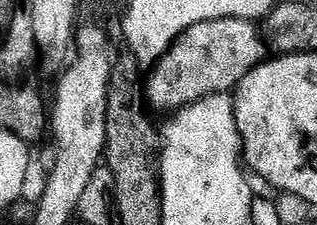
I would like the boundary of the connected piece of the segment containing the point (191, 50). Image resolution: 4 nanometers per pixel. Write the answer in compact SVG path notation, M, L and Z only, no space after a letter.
M217 19L216 21L204 21L200 25L192 25L179 39L175 39L168 53L164 53L161 59L149 68L144 83L144 99L151 103L158 111L173 113L193 103L200 103L210 95L230 93L237 88L239 81L248 72L257 67L267 58L268 48L262 37L261 30L248 19Z

